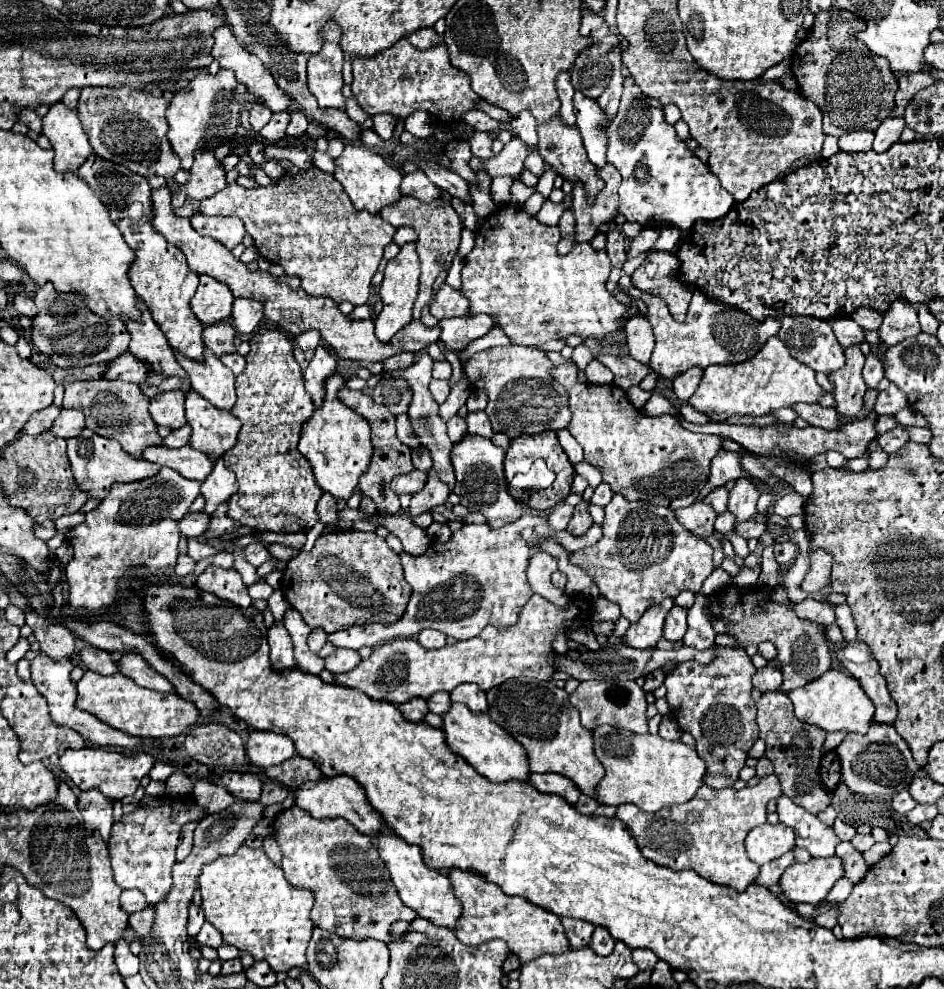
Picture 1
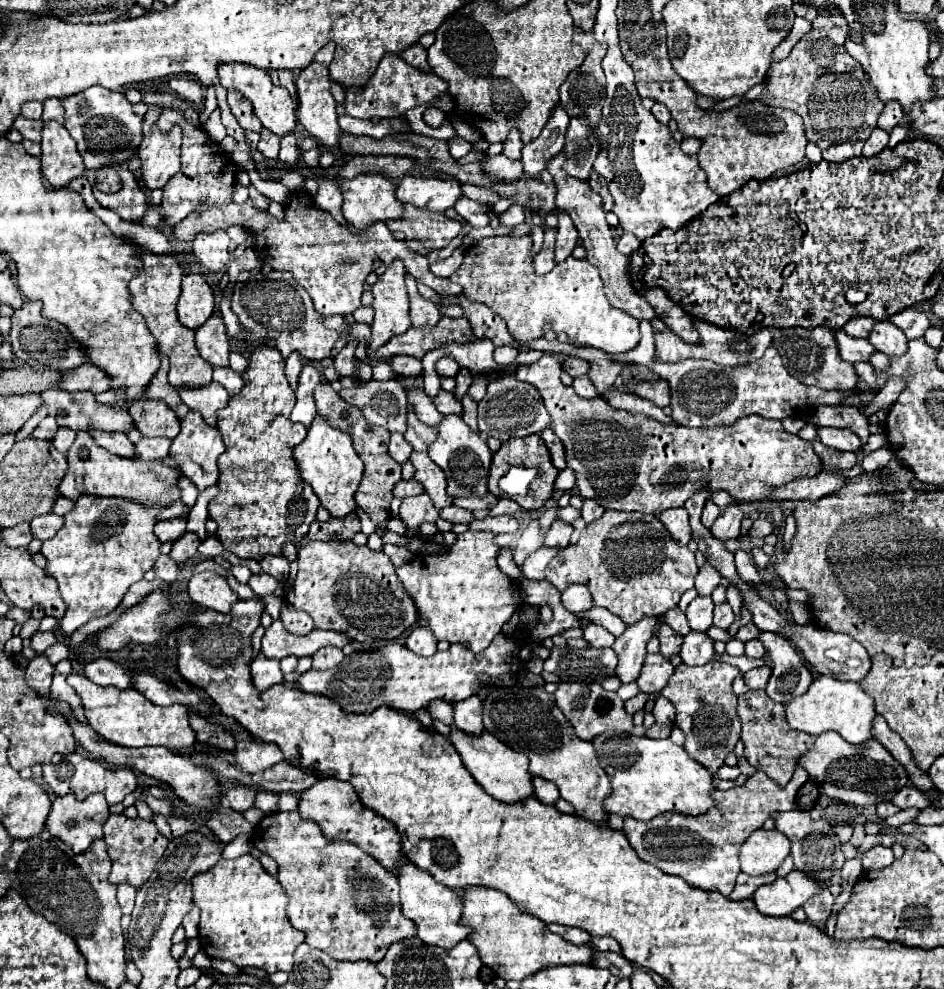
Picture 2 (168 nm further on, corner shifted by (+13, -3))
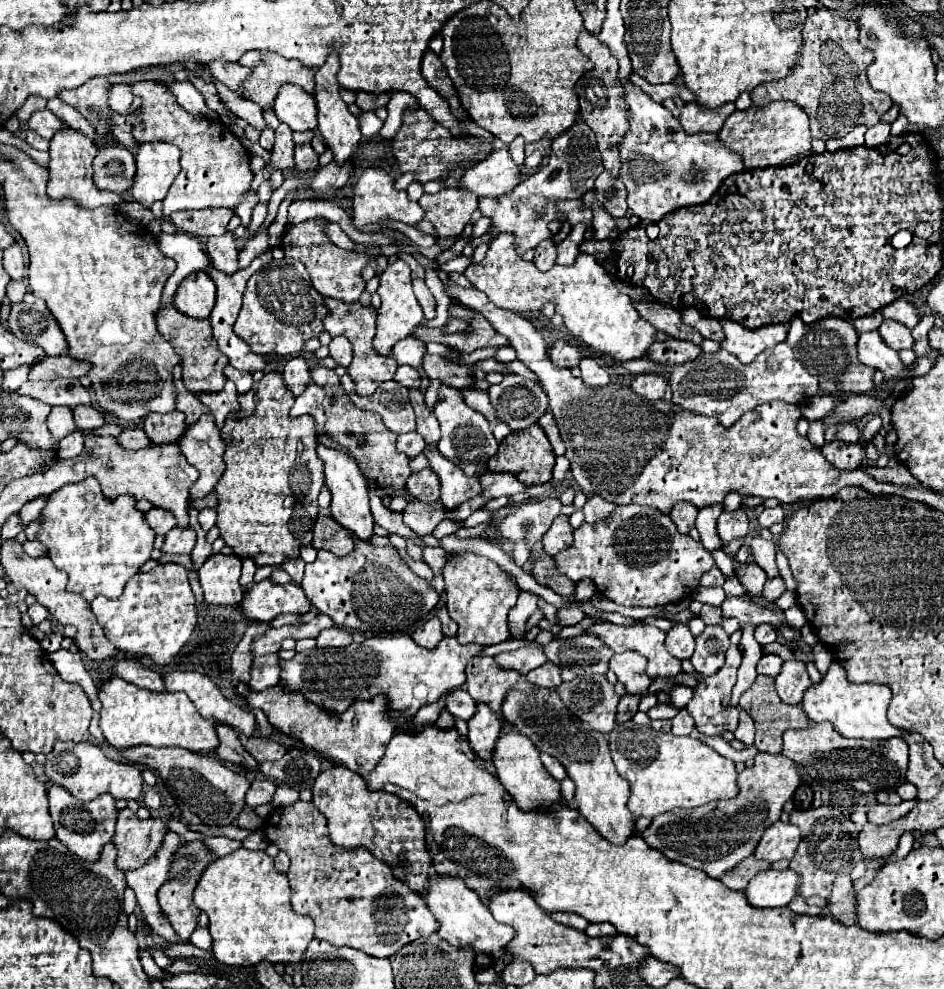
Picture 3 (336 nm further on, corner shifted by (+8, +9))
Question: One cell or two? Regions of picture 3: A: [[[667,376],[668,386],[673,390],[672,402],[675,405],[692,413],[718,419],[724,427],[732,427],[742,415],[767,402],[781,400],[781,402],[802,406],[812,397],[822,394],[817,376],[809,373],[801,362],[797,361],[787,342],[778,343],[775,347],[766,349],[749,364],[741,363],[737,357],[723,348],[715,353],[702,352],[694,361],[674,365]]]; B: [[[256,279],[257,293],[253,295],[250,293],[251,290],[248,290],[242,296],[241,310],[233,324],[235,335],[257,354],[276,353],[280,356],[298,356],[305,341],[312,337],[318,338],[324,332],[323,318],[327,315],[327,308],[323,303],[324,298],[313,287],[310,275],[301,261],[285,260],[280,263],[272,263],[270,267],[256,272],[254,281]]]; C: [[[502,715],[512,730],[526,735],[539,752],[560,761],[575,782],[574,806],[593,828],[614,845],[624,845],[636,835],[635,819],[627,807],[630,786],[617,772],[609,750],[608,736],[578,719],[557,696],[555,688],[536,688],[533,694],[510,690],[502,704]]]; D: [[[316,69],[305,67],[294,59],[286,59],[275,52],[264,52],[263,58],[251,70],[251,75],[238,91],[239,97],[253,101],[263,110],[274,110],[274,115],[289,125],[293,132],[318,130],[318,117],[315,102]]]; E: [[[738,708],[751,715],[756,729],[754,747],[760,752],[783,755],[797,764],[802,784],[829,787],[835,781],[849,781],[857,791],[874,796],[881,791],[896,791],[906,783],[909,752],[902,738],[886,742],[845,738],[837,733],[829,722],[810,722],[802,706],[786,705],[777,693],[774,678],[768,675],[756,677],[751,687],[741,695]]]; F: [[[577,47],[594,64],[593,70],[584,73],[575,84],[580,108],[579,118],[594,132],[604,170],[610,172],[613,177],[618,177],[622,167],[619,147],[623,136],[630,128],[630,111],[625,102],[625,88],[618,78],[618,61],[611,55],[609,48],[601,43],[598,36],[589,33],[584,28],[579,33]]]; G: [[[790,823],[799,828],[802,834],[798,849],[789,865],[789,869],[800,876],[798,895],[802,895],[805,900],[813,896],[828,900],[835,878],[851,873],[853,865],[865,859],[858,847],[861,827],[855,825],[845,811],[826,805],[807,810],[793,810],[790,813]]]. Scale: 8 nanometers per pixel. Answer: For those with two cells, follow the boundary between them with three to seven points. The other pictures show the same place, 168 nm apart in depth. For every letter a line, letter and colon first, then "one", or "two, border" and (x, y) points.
A: one
B: one
C: one
D: two, border (313, 95), (297, 84), (286, 83), (279, 89), (273, 99), (274, 109)
E: two, border (809, 721), (806, 726), (789, 728), (781, 736), (780, 753)
F: one
G: one

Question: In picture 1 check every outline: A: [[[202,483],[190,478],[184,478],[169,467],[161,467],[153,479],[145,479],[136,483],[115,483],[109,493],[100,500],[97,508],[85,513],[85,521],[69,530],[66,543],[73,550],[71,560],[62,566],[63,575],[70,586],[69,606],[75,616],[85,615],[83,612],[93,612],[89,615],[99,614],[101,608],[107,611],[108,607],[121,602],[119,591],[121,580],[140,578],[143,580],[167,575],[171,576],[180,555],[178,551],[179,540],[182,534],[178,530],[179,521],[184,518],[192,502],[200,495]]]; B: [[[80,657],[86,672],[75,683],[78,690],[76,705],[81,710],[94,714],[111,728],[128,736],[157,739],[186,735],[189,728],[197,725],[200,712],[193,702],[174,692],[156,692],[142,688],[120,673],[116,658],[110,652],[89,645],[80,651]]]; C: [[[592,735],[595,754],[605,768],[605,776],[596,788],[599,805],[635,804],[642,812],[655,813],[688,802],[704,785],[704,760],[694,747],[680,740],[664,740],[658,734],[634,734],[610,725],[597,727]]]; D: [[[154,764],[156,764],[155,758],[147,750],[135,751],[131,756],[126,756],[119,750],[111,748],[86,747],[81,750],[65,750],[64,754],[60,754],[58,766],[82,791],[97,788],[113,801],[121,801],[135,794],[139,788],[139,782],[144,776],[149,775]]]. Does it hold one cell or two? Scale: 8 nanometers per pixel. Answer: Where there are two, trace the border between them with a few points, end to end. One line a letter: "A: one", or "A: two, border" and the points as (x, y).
A: one
B: two, border (86, 669), (105, 675), (119, 673)
C: one
D: one

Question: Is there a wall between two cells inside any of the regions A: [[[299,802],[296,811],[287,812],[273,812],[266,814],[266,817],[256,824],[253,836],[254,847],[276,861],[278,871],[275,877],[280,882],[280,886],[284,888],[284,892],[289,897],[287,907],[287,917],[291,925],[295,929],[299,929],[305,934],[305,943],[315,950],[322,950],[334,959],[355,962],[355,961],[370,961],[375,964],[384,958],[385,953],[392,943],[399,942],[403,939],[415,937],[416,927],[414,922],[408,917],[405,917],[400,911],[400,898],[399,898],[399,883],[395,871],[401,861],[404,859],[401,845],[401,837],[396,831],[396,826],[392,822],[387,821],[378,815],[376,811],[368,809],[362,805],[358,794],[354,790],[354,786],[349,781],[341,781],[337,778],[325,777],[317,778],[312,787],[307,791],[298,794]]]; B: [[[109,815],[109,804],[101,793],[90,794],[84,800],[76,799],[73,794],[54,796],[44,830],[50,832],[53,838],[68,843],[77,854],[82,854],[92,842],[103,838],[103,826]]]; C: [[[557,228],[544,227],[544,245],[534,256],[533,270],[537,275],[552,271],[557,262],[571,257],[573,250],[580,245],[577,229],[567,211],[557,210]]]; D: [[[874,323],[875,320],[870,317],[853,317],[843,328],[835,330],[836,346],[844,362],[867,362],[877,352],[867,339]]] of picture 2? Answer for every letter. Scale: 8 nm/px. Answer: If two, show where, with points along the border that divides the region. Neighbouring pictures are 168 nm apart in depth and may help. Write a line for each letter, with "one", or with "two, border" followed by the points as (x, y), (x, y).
A: two, border (297, 810), (301, 817), (311, 819), (328, 839), (353, 842), (382, 866), (394, 872)
B: one
C: two, border (557, 228), (554, 244), (554, 258), (557, 261)
D: two, border (843, 327), (843, 330), (852, 337), (866, 339)

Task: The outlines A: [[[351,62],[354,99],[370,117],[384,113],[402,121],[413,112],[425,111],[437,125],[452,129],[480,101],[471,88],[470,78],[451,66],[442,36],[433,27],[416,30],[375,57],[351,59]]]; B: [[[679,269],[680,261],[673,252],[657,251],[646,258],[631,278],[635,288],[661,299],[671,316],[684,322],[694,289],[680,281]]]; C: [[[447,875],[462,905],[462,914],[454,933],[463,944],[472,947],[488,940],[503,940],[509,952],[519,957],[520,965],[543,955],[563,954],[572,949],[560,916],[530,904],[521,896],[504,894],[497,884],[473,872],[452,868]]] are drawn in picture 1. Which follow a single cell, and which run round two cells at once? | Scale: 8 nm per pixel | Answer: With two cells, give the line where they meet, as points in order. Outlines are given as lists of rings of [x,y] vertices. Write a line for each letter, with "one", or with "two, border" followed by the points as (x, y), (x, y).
A: two, border (407, 37), (406, 39), (419, 49), (426, 49), (441, 43)
B: one
C: one

